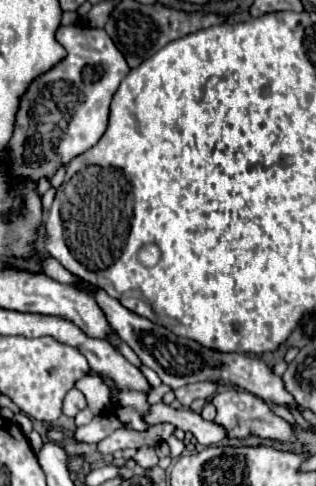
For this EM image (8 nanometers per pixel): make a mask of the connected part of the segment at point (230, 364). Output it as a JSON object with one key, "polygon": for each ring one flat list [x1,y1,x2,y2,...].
{"polygon":[[78,282,76,288,80,292,90,294,96,300,96,304,104,312,110,328,136,352,136,356,142,360,142,364,152,368,160,376,160,380,164,384,168,384,172,390,182,388,186,384,208,380,208,382,216,382,218,386,226,386,226,384,238,386,238,388,258,396,266,404,276,404,276,406,286,406,290,410,298,410,298,404,296,404,294,396,284,388,282,376,274,374,274,370,262,358,254,358,254,356,248,356,248,354,224,354,224,352,208,350,194,340,180,338,180,336,172,334,170,330,166,330,164,326,152,324,150,320,126,310,118,300,110,298,98,286,92,286,88,282]]}

